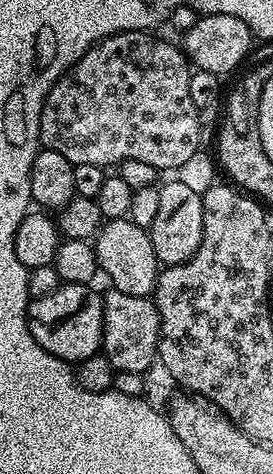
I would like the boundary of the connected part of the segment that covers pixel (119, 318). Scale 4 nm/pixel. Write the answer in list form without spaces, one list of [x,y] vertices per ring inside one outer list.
[[[107,290],[104,295],[104,329],[102,331],[101,354],[112,361],[115,372],[141,371],[149,372],[150,366],[155,366],[158,359],[158,339],[162,336],[162,321],[158,316],[158,307],[153,298],[144,295],[129,295],[123,291]]]

